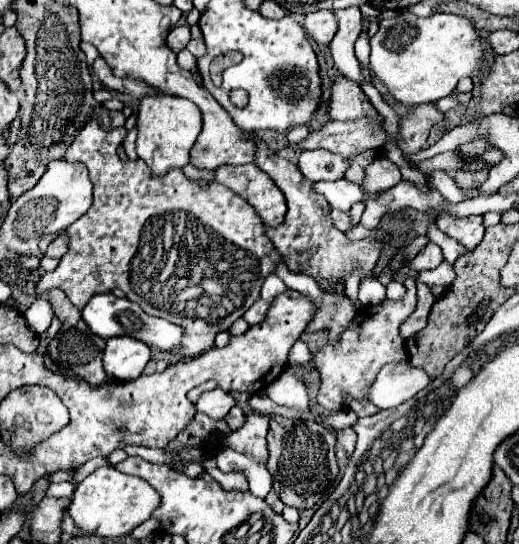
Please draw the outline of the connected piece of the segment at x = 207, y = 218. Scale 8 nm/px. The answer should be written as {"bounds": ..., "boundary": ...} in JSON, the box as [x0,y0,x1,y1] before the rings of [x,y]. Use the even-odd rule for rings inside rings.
{"bounds":[24,117,280,357],"boundary":[[[92,117],[92,121],[88,121],[88,125],[84,125],[76,133],[74,141],[66,149],[66,155],[76,155],[76,159],[88,167],[90,181],[94,183],[94,201],[88,213],[84,213],[64,231],[68,235],[68,251],[60,259],[58,267],[52,273],[44,273],[38,281],[36,301],[30,309],[24,311],[24,319],[28,327],[40,335],[52,321],[50,301],[44,299],[42,293],[50,289],[62,289],[78,309],[84,309],[90,297],[108,293],[118,287],[148,315],[156,315],[182,325],[186,335],[180,349],[176,351],[184,357],[196,357],[214,345],[214,337],[220,331],[228,331],[230,325],[240,319],[246,309],[250,309],[250,305],[260,295],[264,277],[274,271],[280,253],[266,237],[264,223],[254,207],[248,205],[242,197],[228,191],[224,185],[210,183],[210,187],[202,189],[186,179],[180,169],[170,169],[168,173],[164,173],[164,177],[152,177],[148,165],[144,165],[144,161],[140,159],[122,163],[116,155],[116,147],[124,139],[124,135],[124,129],[104,131],[98,125],[96,117]],[[188,289],[200,291],[190,291],[188,295],[192,297],[182,299],[184,291]]]}

